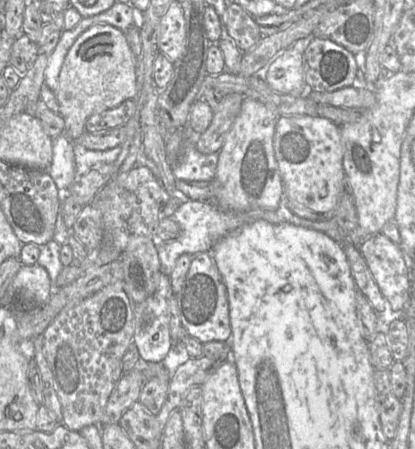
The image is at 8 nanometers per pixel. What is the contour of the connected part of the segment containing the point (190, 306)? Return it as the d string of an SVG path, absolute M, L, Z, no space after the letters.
M210 252L192 256L181 290L175 294L183 328L202 344L210 341L228 343L231 339L229 303L226 286Z

